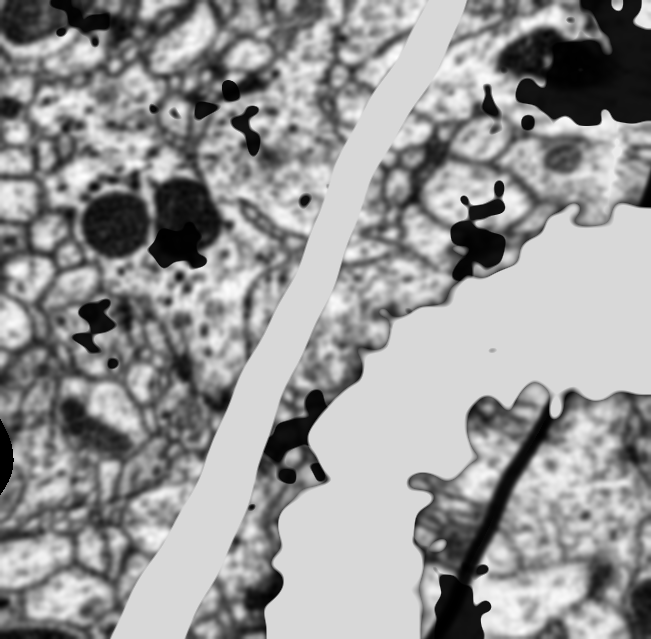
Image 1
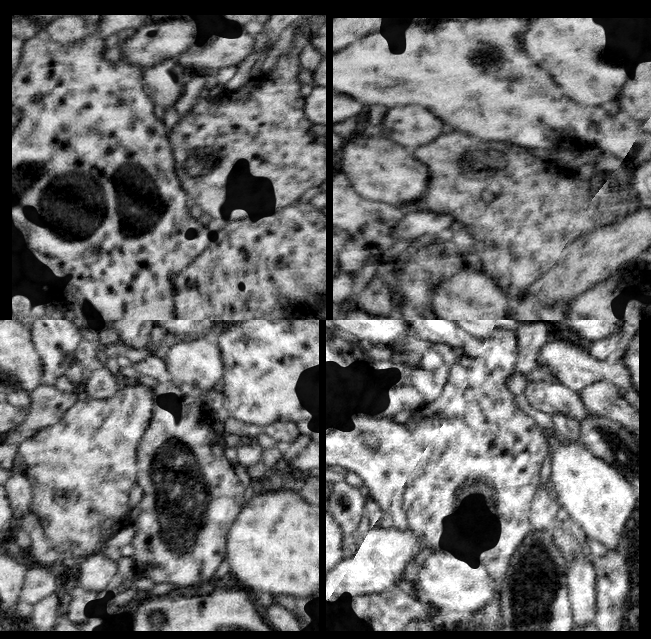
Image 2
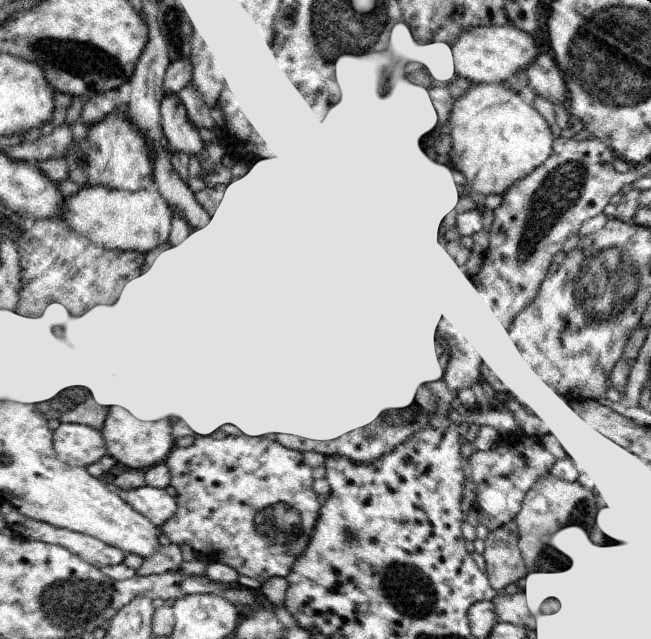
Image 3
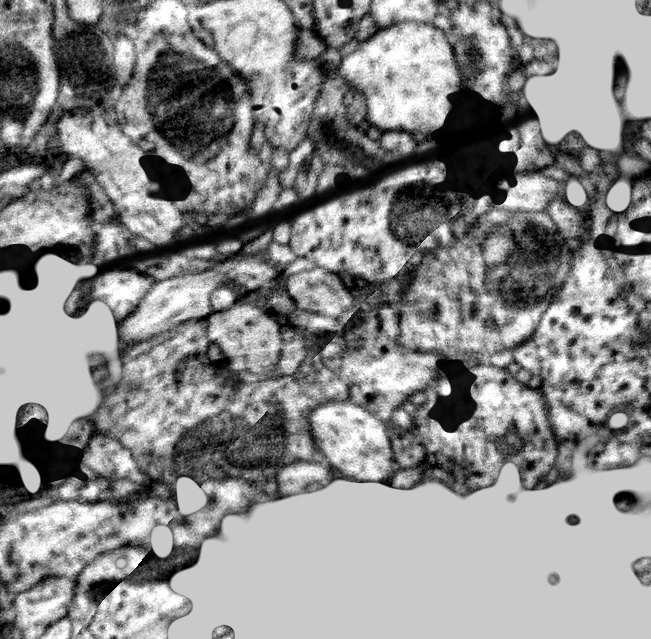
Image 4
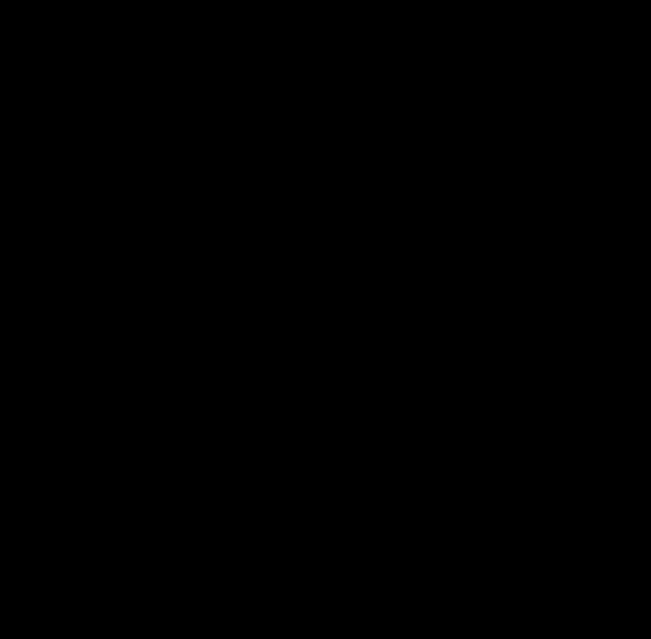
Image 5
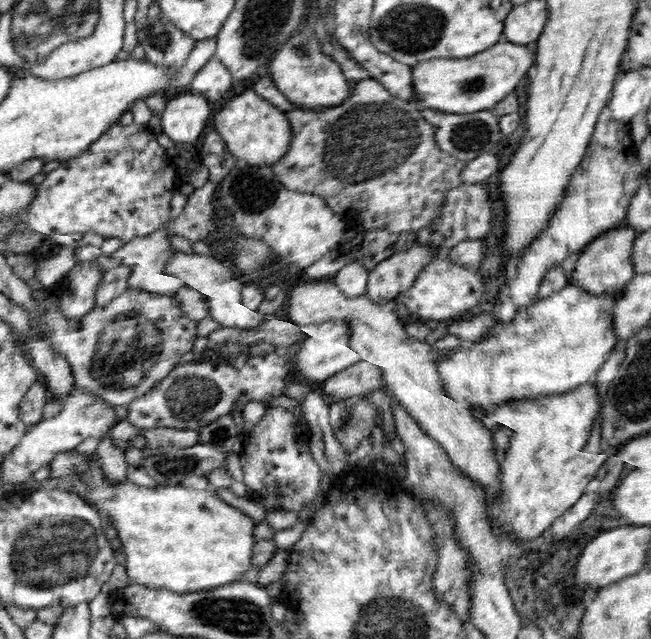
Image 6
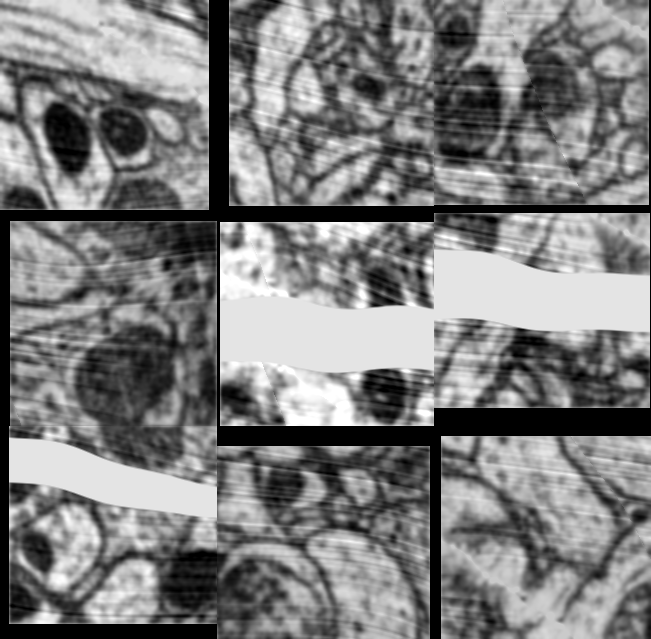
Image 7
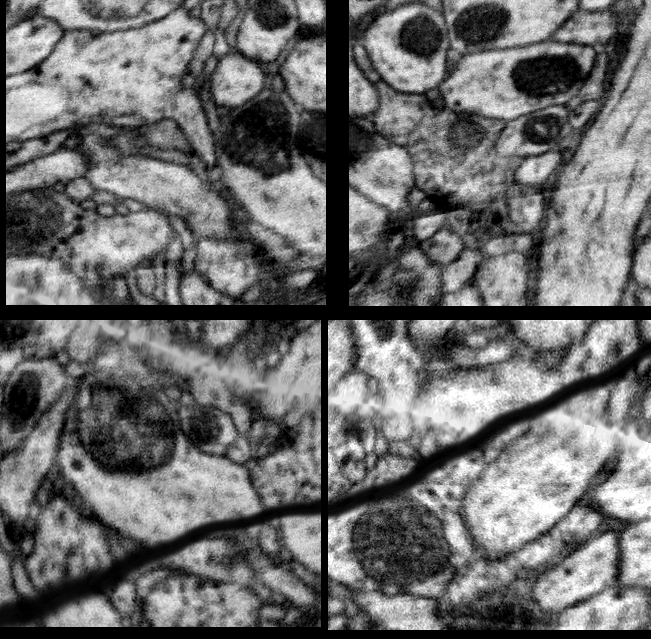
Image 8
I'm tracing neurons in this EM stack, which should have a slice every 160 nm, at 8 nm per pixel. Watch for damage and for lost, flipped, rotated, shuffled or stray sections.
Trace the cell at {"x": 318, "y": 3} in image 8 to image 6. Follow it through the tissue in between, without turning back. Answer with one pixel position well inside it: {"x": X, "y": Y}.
{"x": 215, "y": 80}

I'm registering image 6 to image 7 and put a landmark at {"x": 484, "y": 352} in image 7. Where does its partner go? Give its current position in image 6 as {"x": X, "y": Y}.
{"x": 261, "y": 274}

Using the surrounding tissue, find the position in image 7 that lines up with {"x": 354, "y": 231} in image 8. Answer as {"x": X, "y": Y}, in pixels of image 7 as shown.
{"x": 480, "y": 360}

